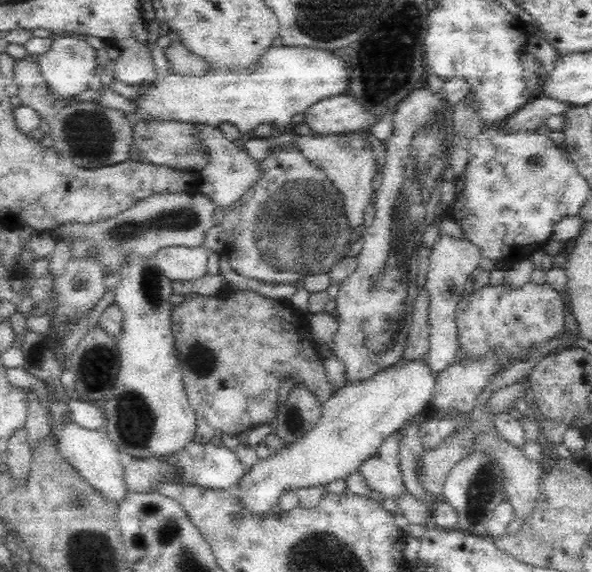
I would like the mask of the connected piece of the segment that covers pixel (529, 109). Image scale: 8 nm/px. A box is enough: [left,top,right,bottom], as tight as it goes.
[501,96,570,130]

